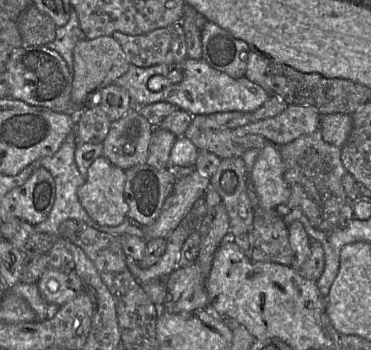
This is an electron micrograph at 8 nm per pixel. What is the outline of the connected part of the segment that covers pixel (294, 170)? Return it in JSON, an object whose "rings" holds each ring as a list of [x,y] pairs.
{"rings":[[[320,130],[303,135],[294,141],[279,146],[283,160],[284,179],[291,189],[286,203],[290,208],[300,208],[310,224],[322,231],[330,231],[339,226],[342,207],[349,202],[342,177],[347,170],[341,160],[341,148],[325,142]]]}

